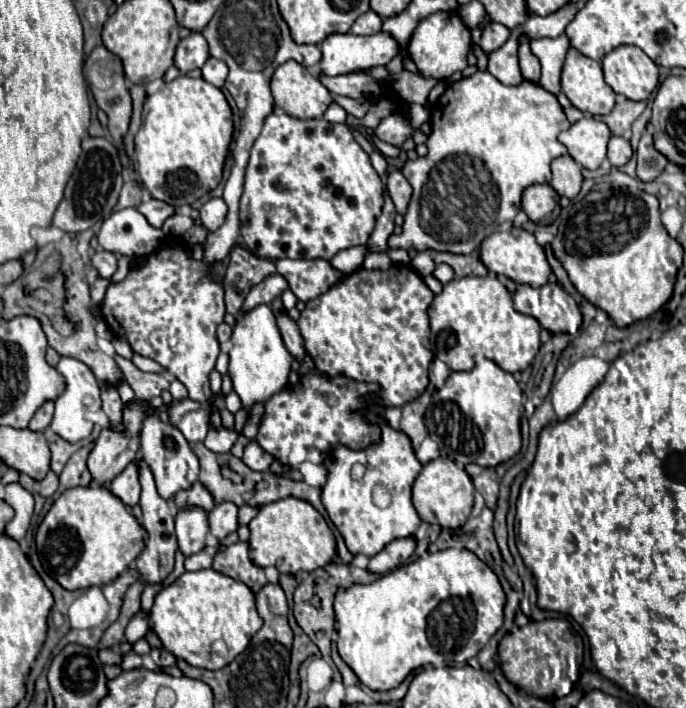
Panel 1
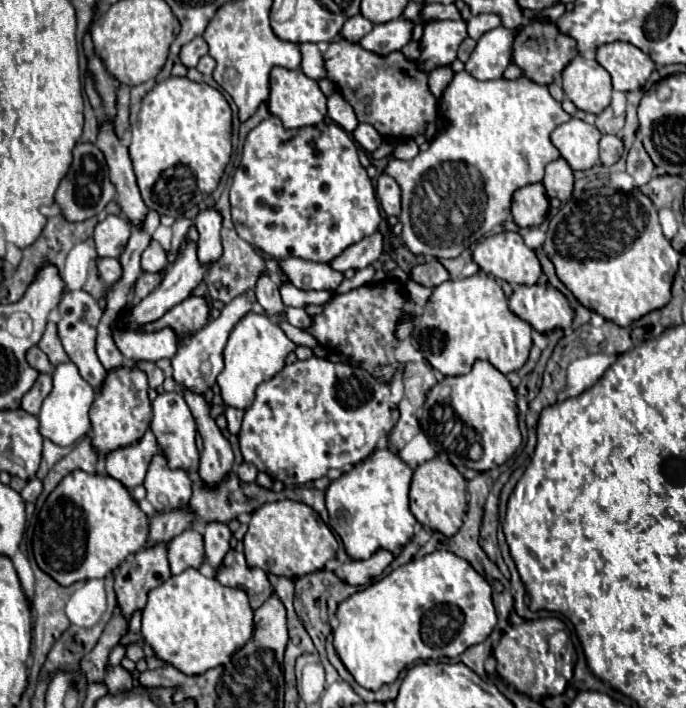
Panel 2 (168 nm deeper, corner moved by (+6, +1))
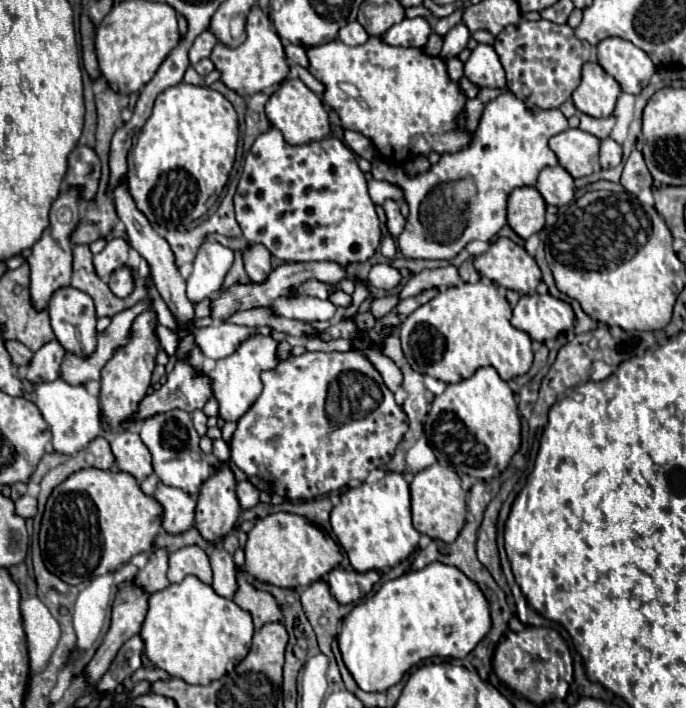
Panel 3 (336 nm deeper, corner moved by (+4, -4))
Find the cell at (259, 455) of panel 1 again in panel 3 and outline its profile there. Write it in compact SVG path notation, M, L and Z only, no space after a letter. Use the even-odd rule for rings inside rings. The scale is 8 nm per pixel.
M244 480L236 486L236 496L238 496L242 510L250 510L258 504L258 490L248 480Z

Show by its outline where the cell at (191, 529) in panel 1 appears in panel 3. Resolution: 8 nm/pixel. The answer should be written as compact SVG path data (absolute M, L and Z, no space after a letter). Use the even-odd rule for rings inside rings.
M186 546L168 556L170 568L168 568L168 578L170 582L182 582L186 576L196 576L204 584L212 582L212 570L210 570L210 560L206 552L198 546Z

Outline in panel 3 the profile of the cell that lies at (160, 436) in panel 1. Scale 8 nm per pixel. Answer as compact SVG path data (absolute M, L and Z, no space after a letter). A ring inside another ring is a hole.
M158 484L154 498L162 504L164 516L162 516L162 528L168 534L182 534L186 530L192 530L194 526L194 508L196 498L188 496L186 492Z

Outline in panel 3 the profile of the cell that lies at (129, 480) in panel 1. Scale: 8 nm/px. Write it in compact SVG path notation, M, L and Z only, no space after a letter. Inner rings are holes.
M136 430L120 432L110 442L110 446L116 456L118 470L132 474L138 482L142 482L146 476L150 476L154 472L152 470L152 454Z

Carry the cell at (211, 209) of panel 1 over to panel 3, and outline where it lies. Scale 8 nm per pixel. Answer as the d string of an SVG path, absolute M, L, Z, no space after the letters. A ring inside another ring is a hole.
M218 242L202 244L194 260L194 270L186 280L188 300L192 304L198 304L204 298L210 298L210 294L218 292L232 262L234 262L234 250Z

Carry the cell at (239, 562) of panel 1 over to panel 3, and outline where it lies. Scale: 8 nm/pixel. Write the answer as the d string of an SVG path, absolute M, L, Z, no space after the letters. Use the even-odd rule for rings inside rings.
M238 574L238 594L234 596L234 602L242 610L246 610L246 612L252 614L256 630L262 628L268 622L284 622L280 606L276 604L276 600L268 592L254 588L244 578L244 574Z

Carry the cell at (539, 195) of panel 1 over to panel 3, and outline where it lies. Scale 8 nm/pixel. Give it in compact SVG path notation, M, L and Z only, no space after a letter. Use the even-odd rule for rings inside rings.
M514 188L508 196L508 224L524 240L544 228L544 210L546 202L542 202L542 196L536 188Z

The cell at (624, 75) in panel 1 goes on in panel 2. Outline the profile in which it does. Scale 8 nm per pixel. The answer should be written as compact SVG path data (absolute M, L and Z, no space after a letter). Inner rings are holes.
M624 41L602 45L598 49L596 61L610 73L612 87L624 93L640 89L656 67L646 53Z

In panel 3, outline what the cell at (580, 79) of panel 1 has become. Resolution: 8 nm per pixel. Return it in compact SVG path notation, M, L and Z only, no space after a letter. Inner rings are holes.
M586 62L582 70L582 82L572 94L576 108L594 118L608 118L614 112L618 96L620 84L606 74L600 64Z

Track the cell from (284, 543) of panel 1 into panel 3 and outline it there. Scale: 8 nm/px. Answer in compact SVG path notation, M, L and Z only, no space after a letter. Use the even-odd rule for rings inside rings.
M270 514L256 520L254 528L248 532L244 546L246 552L246 572L262 584L274 584L280 588L308 586L316 580L326 578L326 574L342 562L342 552L338 544L318 526L296 514Z

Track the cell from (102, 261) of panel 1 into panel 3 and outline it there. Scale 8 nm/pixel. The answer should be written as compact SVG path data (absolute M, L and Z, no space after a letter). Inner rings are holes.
M122 266L108 278L108 286L118 298L126 298L134 290L134 276L126 266Z

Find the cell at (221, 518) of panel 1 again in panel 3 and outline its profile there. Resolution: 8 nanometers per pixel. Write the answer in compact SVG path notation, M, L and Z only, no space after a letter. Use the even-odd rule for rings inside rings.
M216 548L210 552L210 564L212 564L212 572L214 572L214 582L212 582L214 592L232 600L238 590L236 566L234 566L232 556L226 550Z

